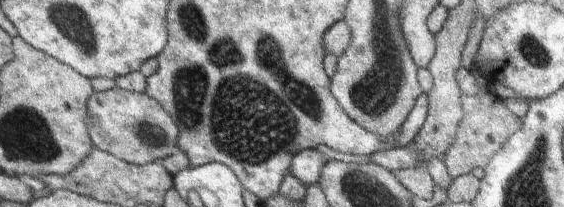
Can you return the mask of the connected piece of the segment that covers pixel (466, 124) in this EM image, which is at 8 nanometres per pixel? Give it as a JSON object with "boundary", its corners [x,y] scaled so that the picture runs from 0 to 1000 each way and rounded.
{"boundary":[[[871,435],[867,454],[830,464],[819,454],[821,575],[809,633],[807,681],[791,729],[785,783],[801,860],[835,841],[842,812],[858,816],[871,763],[894,705],[894,691],[926,609],[922,570]]]}

